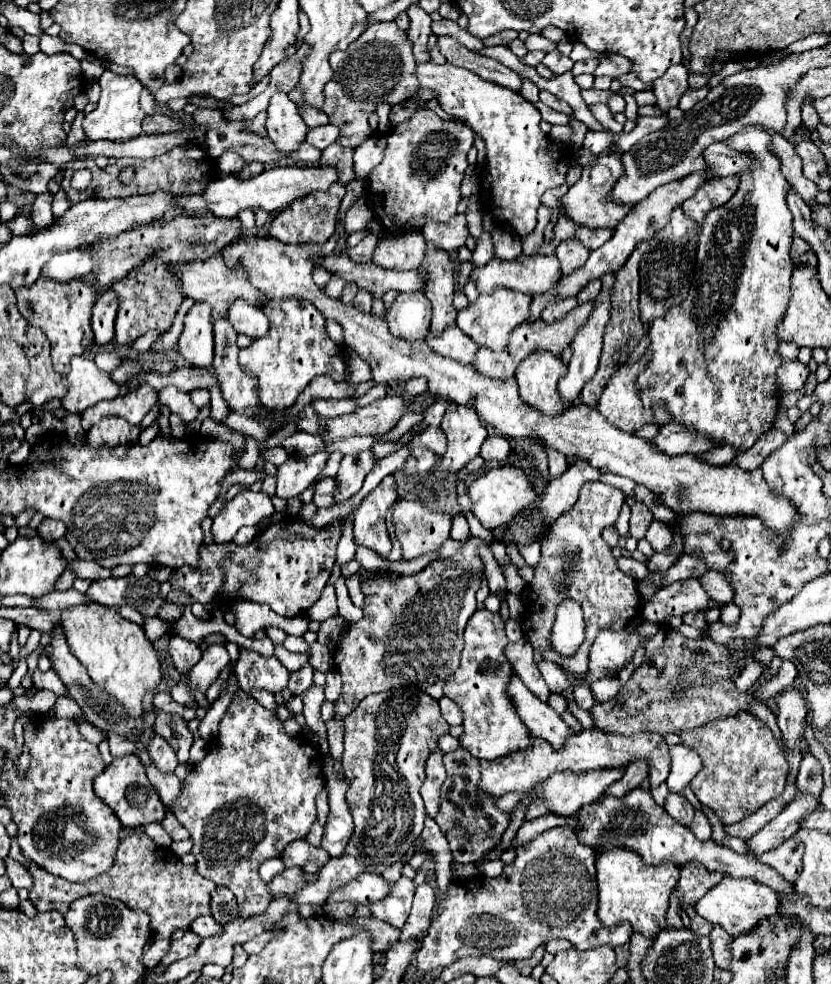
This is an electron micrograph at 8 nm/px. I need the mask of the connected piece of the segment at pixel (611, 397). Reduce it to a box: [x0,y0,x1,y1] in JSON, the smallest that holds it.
[596,359,672,435]

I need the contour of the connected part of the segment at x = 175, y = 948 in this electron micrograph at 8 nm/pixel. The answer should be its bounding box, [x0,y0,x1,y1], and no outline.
[162,931,202,965]

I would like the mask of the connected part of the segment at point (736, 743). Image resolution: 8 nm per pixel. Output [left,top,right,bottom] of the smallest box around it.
[682,711,788,825]

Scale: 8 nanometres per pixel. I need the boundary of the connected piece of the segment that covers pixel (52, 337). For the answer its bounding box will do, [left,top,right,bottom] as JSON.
[16,279,100,377]

